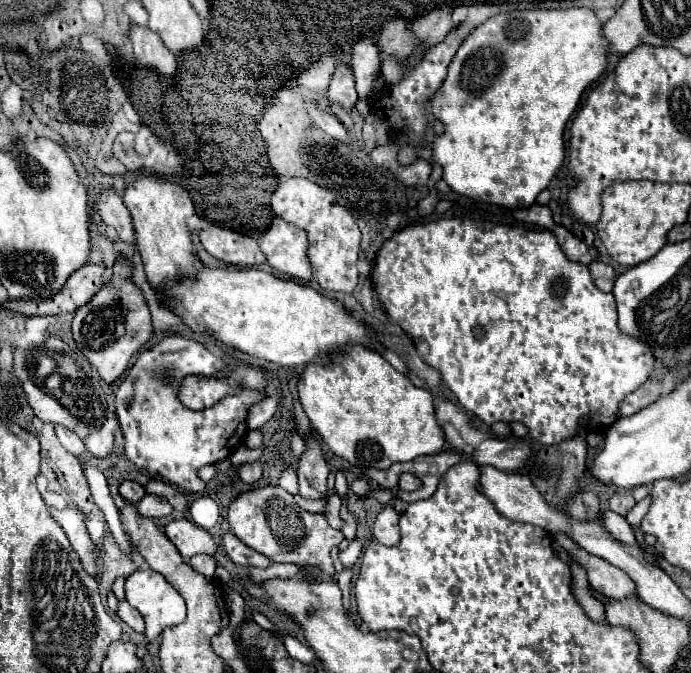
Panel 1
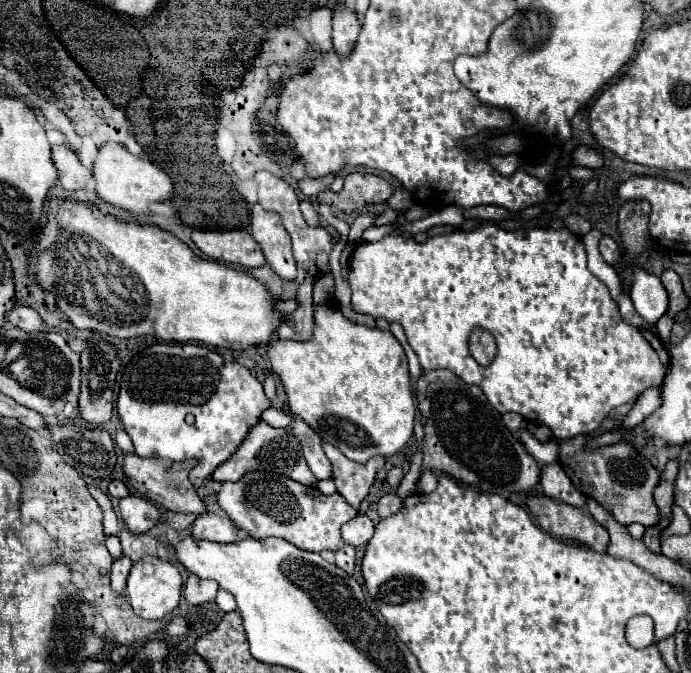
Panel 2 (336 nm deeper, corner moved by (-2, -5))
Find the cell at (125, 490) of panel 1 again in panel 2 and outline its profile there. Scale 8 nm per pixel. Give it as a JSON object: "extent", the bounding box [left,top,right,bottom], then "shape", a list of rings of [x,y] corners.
{"extent":[107,480,129,498],"shape":[[[111,480],[109,482],[109,488],[107,488],[107,494],[111,498],[123,498],[123,496],[129,494],[129,490],[127,490],[127,486],[121,480]]]}

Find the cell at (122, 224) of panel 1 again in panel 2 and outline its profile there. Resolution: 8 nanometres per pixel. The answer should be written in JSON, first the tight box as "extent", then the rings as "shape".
{"extent":[51,144,91,190],"shape":[[[53,144],[51,146],[51,158],[53,164],[59,172],[59,182],[65,190],[79,190],[85,188],[85,184],[91,178],[91,170],[85,168],[77,156],[73,154],[73,150],[69,150],[63,144]]]}

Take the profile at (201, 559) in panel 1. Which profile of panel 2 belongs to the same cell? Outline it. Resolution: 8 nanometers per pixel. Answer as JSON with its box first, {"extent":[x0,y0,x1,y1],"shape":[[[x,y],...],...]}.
{"extent":[185,576,219,606],"shape":[[[189,576],[187,582],[185,582],[185,600],[187,604],[191,606],[203,606],[203,604],[211,604],[215,600],[215,594],[217,594],[219,586],[215,586],[215,582],[211,580],[203,580],[203,578],[197,578],[197,576]]]}

